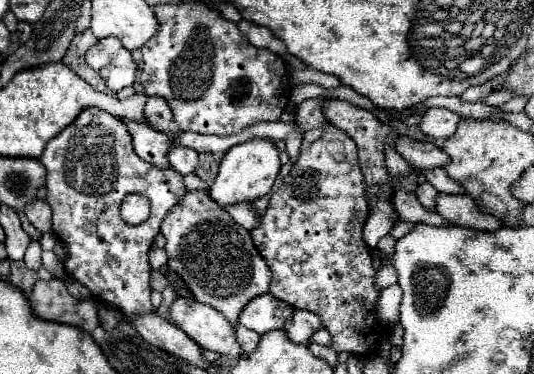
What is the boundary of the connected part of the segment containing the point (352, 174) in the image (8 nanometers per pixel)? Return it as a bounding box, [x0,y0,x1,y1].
[251,124,387,358]

